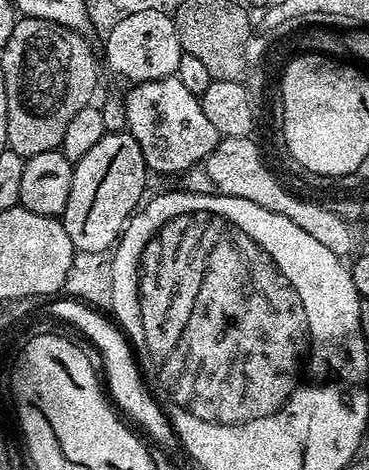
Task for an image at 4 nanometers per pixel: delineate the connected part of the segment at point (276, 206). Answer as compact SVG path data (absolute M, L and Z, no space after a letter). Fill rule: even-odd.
M220 137L219 143L209 152L202 163L194 169L186 171L186 189L194 194L224 194L241 200L253 200L253 204L261 204L261 208L269 208L269 212L277 212L281 216L293 220L297 228L305 228L313 240L325 244L329 252L347 256L351 250L352 227L339 216L335 216L326 205L318 206L315 202L302 202L294 198L285 187L279 183L279 178L267 167L259 146L254 137L225 138Z

